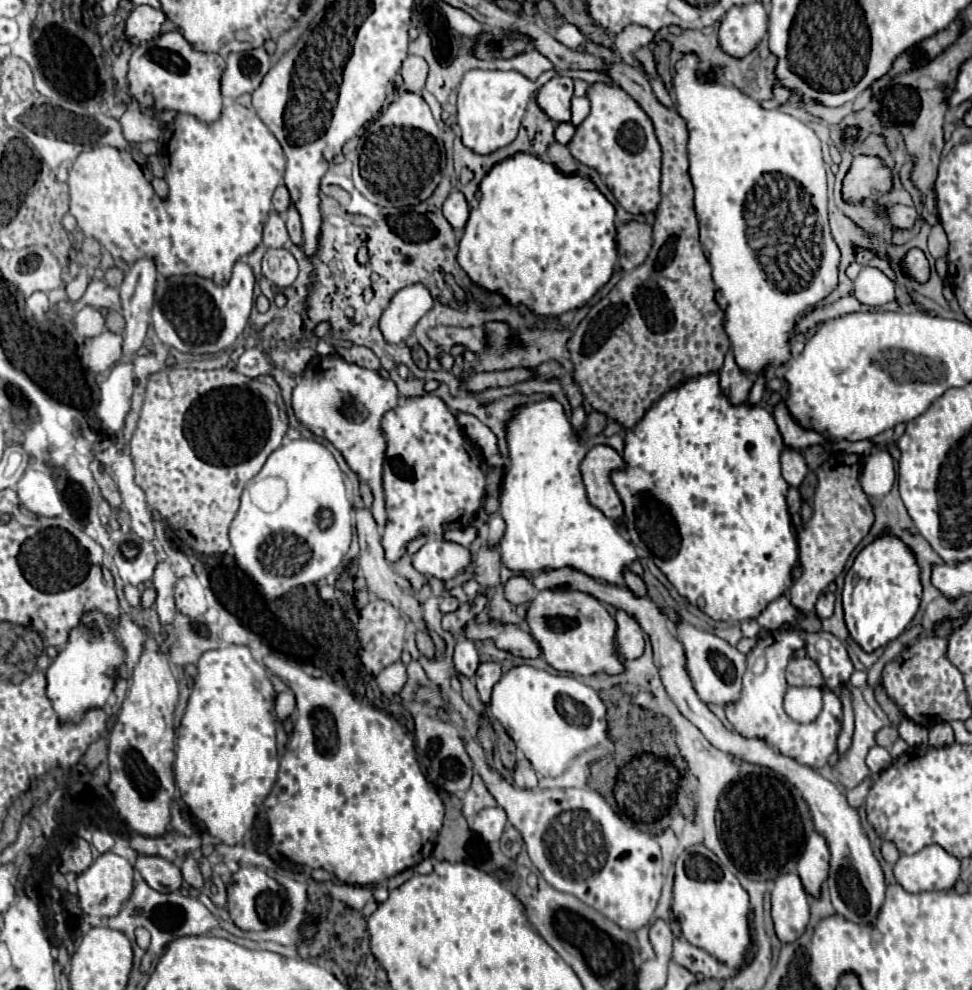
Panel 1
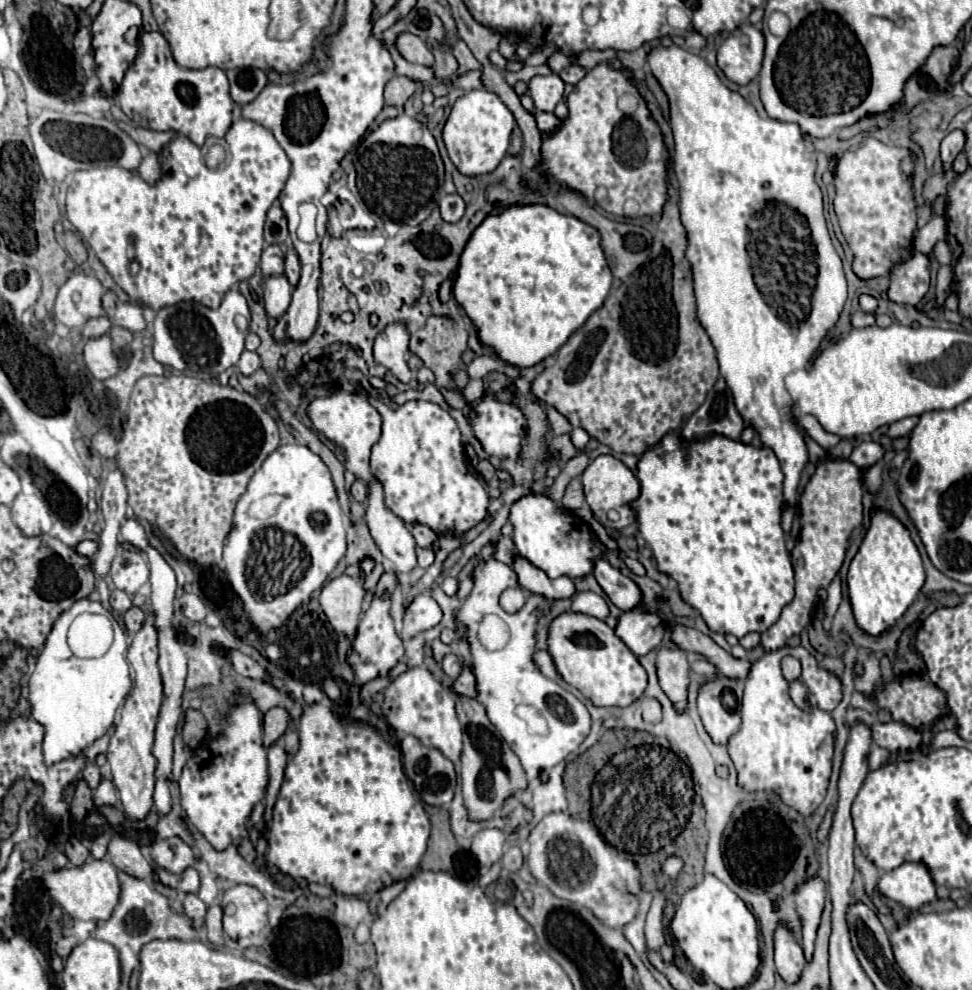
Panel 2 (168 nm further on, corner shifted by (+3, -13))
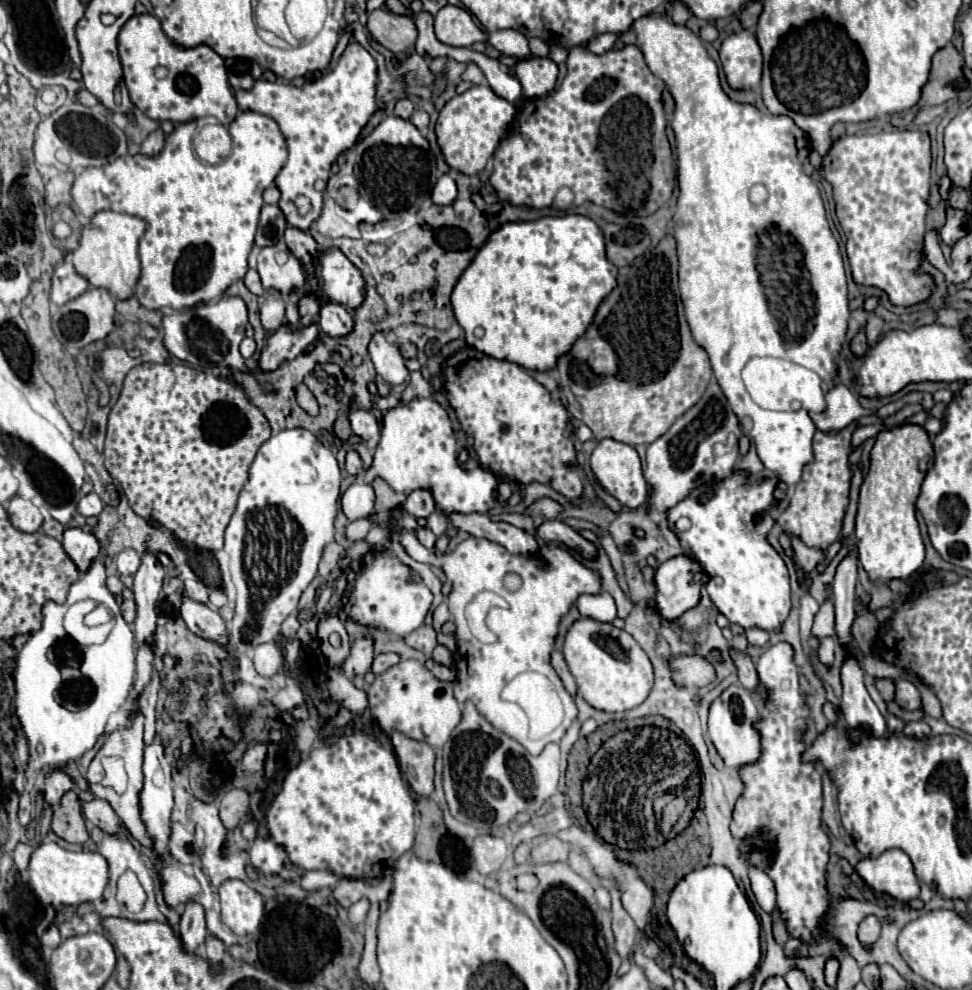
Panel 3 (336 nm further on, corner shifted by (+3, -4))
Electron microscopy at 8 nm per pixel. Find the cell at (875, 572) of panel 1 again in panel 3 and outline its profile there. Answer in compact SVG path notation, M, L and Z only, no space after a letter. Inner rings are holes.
M917 425L883 431L871 451L871 467L863 479L855 521L855 549L859 565L871 581L909 579L919 573L925 547L915 519L915 501L925 473L933 465L933 447L927 433Z

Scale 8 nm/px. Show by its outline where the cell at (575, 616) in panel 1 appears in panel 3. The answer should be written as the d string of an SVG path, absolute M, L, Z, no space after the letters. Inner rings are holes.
M591 617L577 619L563 643L563 655L573 673L579 693L585 701L601 711L627 711L645 701L653 685L653 665L637 641L623 629L611 623L601 623Z

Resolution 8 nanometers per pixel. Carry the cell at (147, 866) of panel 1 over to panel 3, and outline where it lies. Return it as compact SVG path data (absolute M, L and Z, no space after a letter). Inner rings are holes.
M93 799L83 803L83 817L87 830L90 832L91 827L99 827L107 835L119 835L121 833L121 819L117 819L117 813L105 803L103 799Z

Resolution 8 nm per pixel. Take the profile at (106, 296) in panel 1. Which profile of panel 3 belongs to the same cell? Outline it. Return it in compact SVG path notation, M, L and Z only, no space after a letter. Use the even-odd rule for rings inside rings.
M63 261L61 265L57 265L57 269L53 273L51 301L55 305L65 305L65 303L77 299L77 295L83 295L89 287L91 287L89 281L75 271L73 263Z

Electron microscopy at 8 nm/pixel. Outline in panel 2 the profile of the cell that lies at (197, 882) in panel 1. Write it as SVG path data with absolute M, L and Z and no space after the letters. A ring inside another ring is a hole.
M187 894L187 896L183 896L183 910L191 918L193 928L201 930L203 922L205 922L205 914L207 914L205 904L195 894Z

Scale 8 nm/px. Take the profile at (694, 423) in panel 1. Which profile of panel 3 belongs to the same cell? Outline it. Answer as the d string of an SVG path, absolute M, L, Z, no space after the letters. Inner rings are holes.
M733 471L725 479L711 479L709 483L695 487L681 503L667 511L667 525L677 535L683 551L699 561L709 577L715 577L705 583L713 605L731 623L737 623L743 629L759 627L779 631L791 611L789 569L783 557L767 541L767 535L775 525L773 509L779 481L777 475L751 481L747 471ZM705 493L711 493L711 497L701 503L701 495ZM679 517L691 519L693 525L689 531L679 533L675 529L673 523Z

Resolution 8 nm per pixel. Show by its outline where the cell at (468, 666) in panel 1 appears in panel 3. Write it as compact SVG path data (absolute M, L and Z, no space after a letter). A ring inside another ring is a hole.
M437 645L437 647L435 647L435 651L433 651L433 659L435 659L437 663L441 663L441 665L451 665L451 663L453 663L453 655L451 655L451 651L449 651L447 647L443 647L443 645Z

